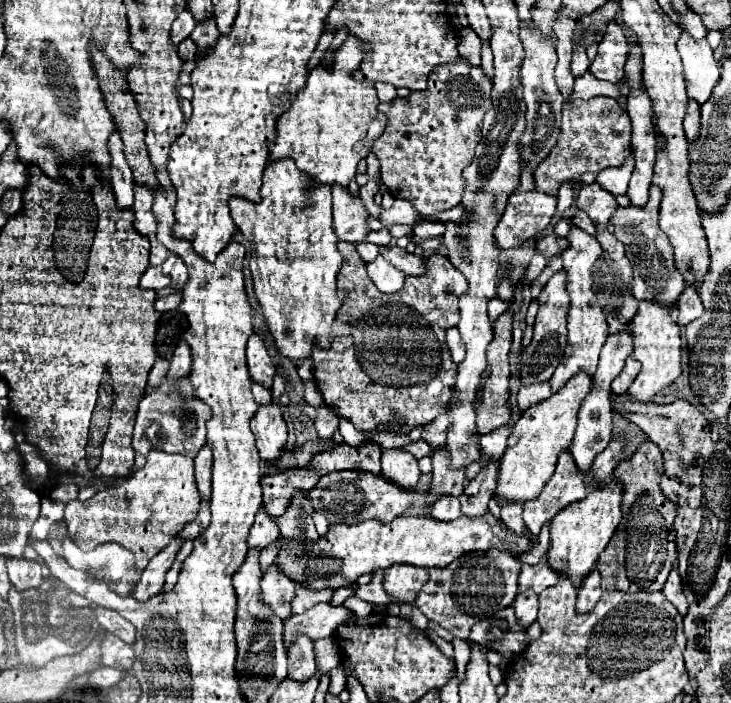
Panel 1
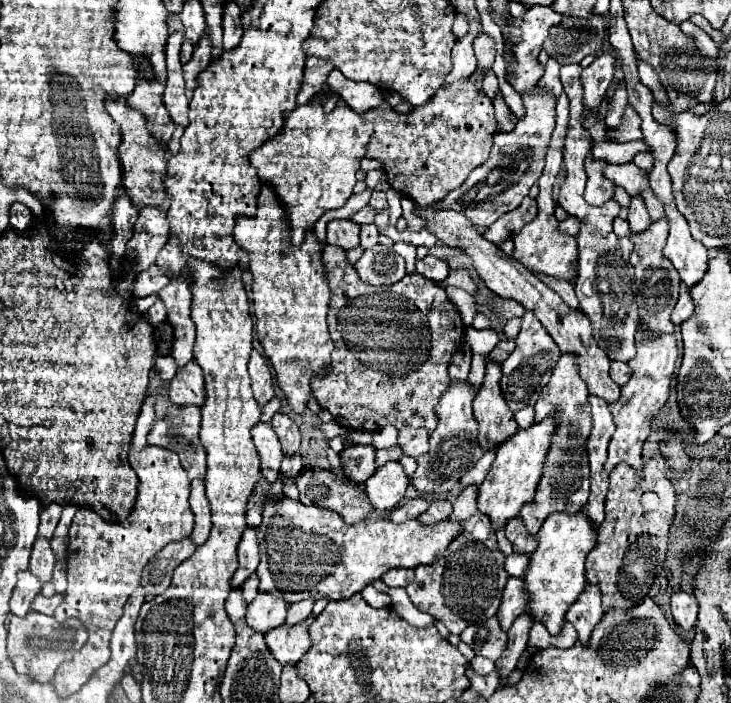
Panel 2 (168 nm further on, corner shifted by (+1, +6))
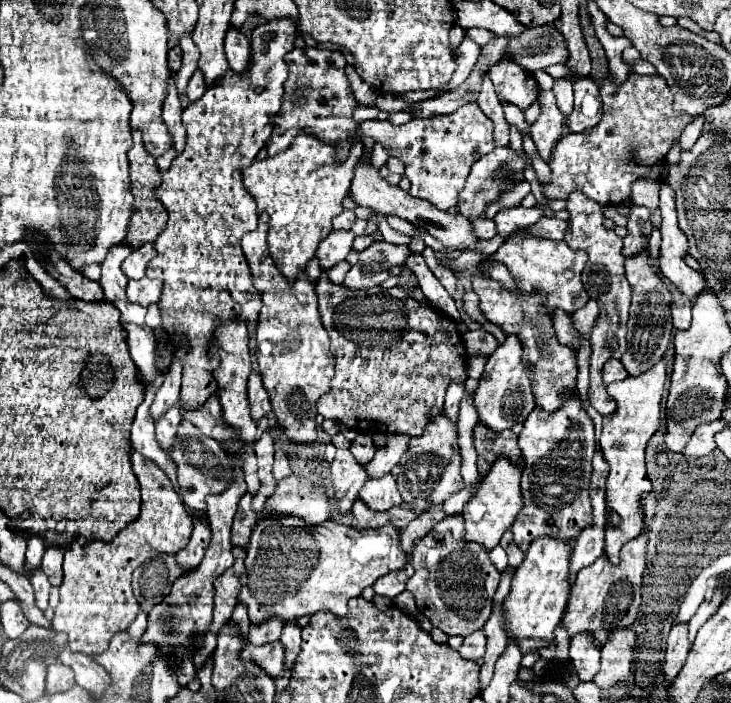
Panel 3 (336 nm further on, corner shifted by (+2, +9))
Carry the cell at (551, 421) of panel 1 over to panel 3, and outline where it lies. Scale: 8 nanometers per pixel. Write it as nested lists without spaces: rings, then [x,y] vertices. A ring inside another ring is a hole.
[[[504,455],[494,461],[492,469],[484,475],[480,489],[476,491],[476,495],[472,495],[464,507],[462,515],[466,519],[466,533],[464,533],[466,541],[482,543],[488,551],[498,545],[502,533],[508,527],[512,527],[516,515],[520,513],[520,509],[524,505],[520,479],[522,479],[522,465],[512,463]]]

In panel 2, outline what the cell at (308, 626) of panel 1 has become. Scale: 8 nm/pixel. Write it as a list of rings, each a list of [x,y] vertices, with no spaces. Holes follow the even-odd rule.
[[[309,616],[305,622],[301,622],[297,626],[285,624],[285,626],[279,626],[277,630],[271,630],[265,634],[267,648],[279,660],[279,664],[283,664],[283,666],[295,664],[307,652],[307,648],[311,646],[307,628],[311,622],[313,622],[313,616]]]

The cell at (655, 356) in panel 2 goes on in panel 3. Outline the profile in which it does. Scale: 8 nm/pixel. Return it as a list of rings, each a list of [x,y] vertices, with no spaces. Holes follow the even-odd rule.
[[[662,357],[648,371],[640,375],[630,375],[624,381],[610,383],[606,387],[608,395],[616,401],[616,411],[604,417],[604,429],[600,437],[604,459],[610,465],[608,483],[606,483],[606,501],[608,501],[608,507],[614,513],[618,513],[622,519],[618,527],[610,525],[610,529],[606,529],[604,551],[608,553],[612,563],[618,563],[620,547],[642,531],[642,513],[638,511],[638,499],[642,493],[652,489],[652,483],[644,467],[644,447],[660,427],[660,401],[664,393],[664,381],[666,381],[666,359]]]

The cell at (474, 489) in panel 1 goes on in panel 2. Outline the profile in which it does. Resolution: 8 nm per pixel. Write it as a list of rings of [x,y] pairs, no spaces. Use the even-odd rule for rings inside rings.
[[[467,486],[457,496],[457,500],[453,504],[451,520],[455,520],[463,526],[463,534],[459,534],[459,538],[455,538],[455,542],[451,542],[451,546],[447,546],[447,554],[443,554],[443,558],[439,558],[439,562],[433,562],[431,566],[417,566],[415,578],[405,590],[411,598],[411,602],[421,612],[427,612],[433,618],[441,620],[451,634],[461,634],[467,626],[471,626],[471,622],[483,622],[483,618],[491,618],[497,614],[497,608],[501,604],[503,586],[507,584],[507,572],[503,568],[505,556],[497,548],[497,540],[495,540],[495,532],[491,530],[491,522],[485,514],[481,514],[477,510],[477,486]]]

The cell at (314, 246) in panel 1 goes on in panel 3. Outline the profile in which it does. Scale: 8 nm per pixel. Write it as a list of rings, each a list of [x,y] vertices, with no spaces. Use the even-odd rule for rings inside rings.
[[[260,215],[256,231],[242,237],[240,245],[254,275],[254,287],[262,297],[262,309],[256,329],[258,371],[272,401],[272,409],[280,427],[292,441],[316,441],[316,401],[330,391],[334,377],[334,355],[330,353],[330,337],[320,321],[318,295],[314,283],[302,271],[298,279],[286,279],[268,253],[268,215]]]

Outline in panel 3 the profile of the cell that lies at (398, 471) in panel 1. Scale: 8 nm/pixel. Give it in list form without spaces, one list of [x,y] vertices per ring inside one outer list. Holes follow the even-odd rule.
[[[392,473],[368,479],[358,497],[374,511],[388,511],[394,505],[402,505],[398,483]]]

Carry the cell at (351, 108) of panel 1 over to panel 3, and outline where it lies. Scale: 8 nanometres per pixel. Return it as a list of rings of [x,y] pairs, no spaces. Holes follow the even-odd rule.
[[[300,131],[286,151],[266,157],[264,161],[254,159],[252,165],[246,167],[244,183],[258,205],[258,213],[266,211],[270,215],[270,255],[288,279],[300,275],[314,257],[322,237],[332,231],[332,219],[344,211],[342,199],[350,191],[354,167],[362,157],[362,149],[358,137],[350,139],[348,157],[338,163],[338,147]]]

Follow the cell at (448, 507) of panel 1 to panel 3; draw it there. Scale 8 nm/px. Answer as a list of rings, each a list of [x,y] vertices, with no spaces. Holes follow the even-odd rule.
[[[434,505],[428,511],[422,511],[414,521],[408,523],[408,527],[402,529],[402,547],[406,547],[406,551],[410,551],[410,547],[414,545],[416,539],[424,537],[428,531],[432,531],[432,527],[442,521],[446,517],[442,505]]]

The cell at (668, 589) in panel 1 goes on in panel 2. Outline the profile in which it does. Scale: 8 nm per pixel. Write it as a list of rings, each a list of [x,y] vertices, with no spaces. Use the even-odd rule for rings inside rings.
[[[675,592],[671,596],[671,612],[673,612],[673,620],[681,630],[691,630],[697,622],[697,600],[685,592]]]

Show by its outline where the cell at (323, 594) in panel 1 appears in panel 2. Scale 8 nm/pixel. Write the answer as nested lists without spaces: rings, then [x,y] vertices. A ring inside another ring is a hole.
[[[309,598],[309,600],[305,600],[305,602],[295,602],[295,604],[291,604],[289,610],[287,610],[287,622],[285,622],[285,624],[287,624],[287,626],[295,626],[295,624],[307,620],[307,616],[311,614],[313,604],[315,604],[313,598]]]

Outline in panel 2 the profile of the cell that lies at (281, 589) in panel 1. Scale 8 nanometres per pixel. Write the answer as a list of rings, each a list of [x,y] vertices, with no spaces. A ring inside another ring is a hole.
[[[275,592],[257,594],[257,598],[247,606],[247,626],[255,632],[267,634],[267,630],[285,624],[285,614],[287,602],[279,600]]]

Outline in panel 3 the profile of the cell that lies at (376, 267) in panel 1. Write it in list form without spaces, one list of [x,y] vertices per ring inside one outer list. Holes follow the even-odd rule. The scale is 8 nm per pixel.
[[[386,241],[372,243],[360,253],[360,259],[346,273],[346,287],[350,289],[370,289],[380,285],[390,277],[390,267],[404,265],[410,255],[406,245],[392,245]]]

